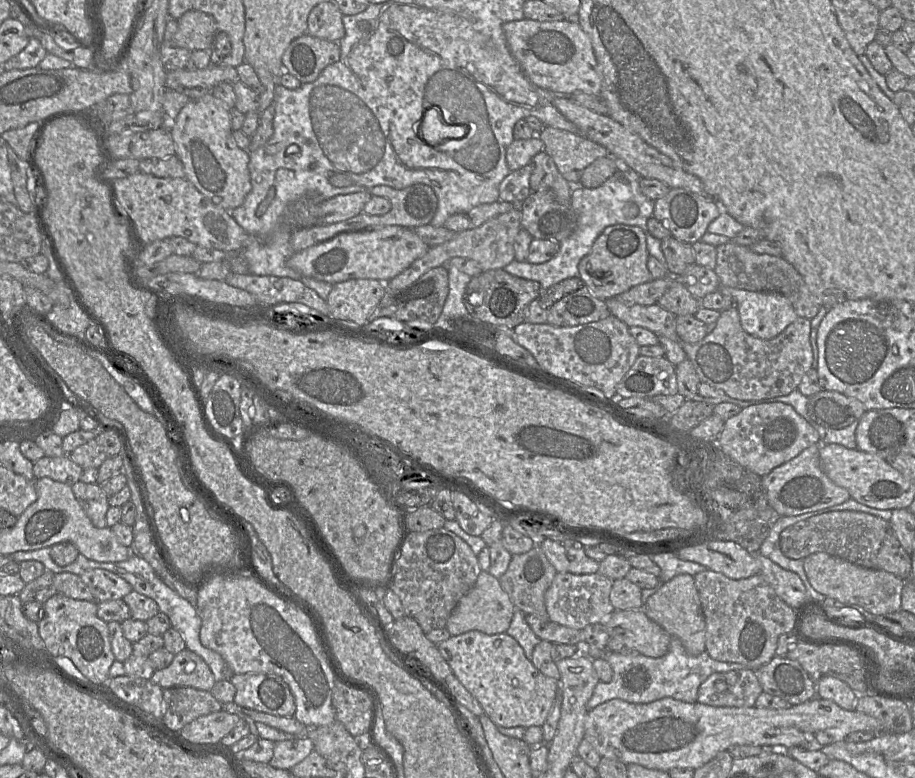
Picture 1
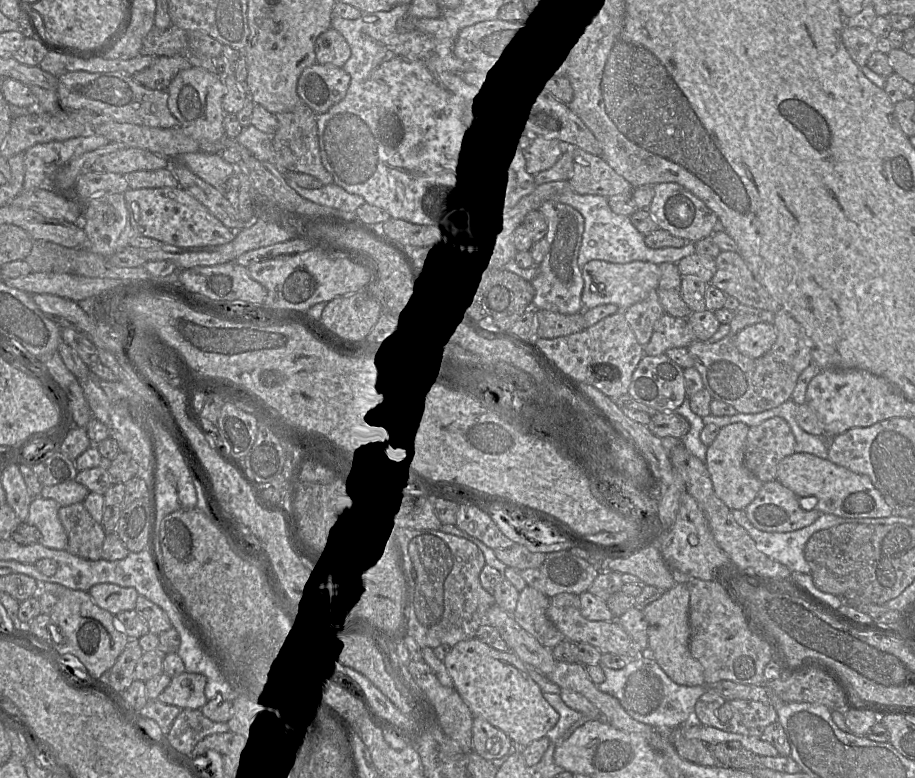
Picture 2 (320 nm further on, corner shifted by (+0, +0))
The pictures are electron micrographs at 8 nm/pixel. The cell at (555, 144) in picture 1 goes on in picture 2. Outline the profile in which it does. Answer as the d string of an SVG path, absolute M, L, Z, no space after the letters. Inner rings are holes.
M574 148L573 175L568 182L575 193L607 198L618 194L631 194L634 189L602 156L592 155L580 148Z

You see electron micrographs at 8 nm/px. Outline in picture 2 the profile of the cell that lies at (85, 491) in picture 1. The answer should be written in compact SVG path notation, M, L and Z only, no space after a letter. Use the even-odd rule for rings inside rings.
M83 502L61 506L58 517L67 534L66 550L69 553L88 560L102 558L106 532L101 523L92 518Z

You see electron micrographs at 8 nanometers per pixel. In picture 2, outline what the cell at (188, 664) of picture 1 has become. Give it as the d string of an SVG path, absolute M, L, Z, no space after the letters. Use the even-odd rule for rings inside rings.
M185 671L172 677L157 699L181 709L201 709L208 701L204 693L206 683L205 675Z

